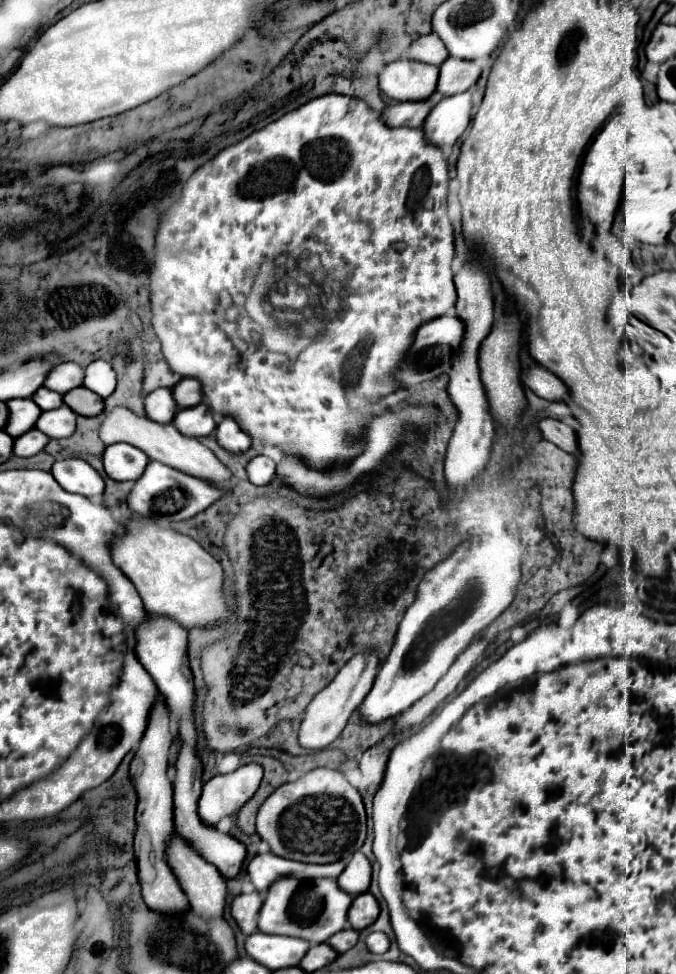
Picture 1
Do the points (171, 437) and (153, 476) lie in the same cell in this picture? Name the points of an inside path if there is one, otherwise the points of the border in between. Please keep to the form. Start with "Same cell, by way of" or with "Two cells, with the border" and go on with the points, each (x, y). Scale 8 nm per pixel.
Two cells, with the border (151, 460), (161, 461), (174, 469), (188, 473), (188, 475), (211, 481), (217, 486), (224, 488), (226, 493)

